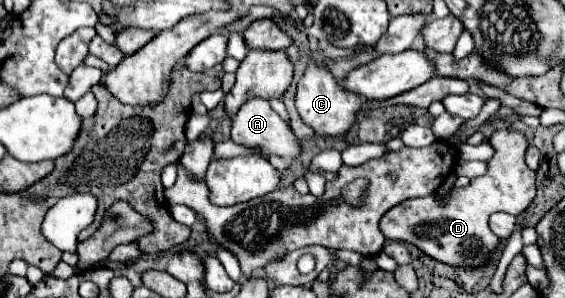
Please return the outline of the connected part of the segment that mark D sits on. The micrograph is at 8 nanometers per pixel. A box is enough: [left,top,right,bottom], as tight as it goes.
[379,128,535,266]

